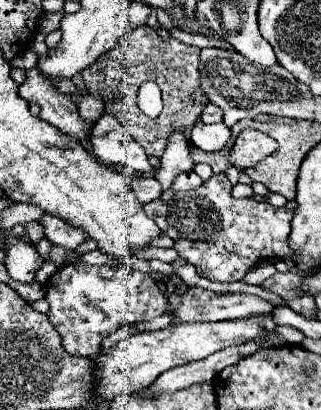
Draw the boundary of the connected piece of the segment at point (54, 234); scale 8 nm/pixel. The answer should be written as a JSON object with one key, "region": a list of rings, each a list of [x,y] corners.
{"region":[[[44,214],[40,224],[44,226],[44,238],[48,238],[54,246],[66,248],[66,250],[76,250],[82,242],[88,240],[86,232],[78,232],[78,228],[70,228],[68,224],[62,224],[62,220]]]}

